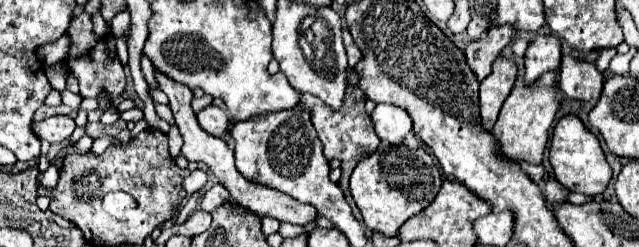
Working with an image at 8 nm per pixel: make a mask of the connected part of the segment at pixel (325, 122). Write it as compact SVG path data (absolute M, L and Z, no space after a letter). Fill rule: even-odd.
M347 84L345 100L343 100L343 106L339 110L329 108L329 104L325 104L323 100L319 100L313 94L303 94L299 104L305 110L309 110L309 114L311 114L311 122L317 130L319 140L323 142L323 152L325 152L327 160L333 160L333 158L337 158L341 162L353 160L359 154L369 156L379 148L379 136L375 134L375 128L373 128L369 114L365 112L365 94L357 86Z

